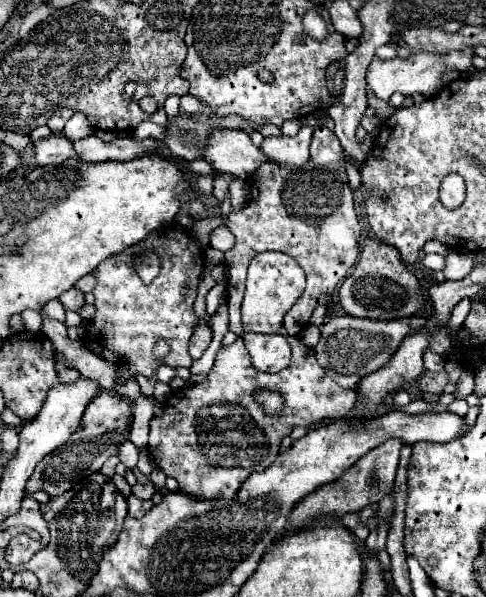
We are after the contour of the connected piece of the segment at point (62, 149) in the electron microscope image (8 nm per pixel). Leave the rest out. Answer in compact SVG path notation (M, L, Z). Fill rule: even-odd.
M50 135L34 141L38 145L38 165L60 165L64 159L78 159L70 141L64 135Z

